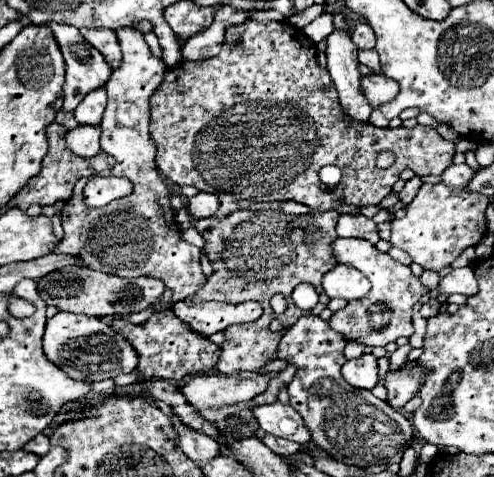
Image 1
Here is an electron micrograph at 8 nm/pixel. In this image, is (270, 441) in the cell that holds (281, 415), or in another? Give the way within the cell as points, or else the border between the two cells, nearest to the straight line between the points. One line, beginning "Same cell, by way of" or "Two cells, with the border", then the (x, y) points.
Two cells, with the border (267, 433), (292, 440), (303, 447)

